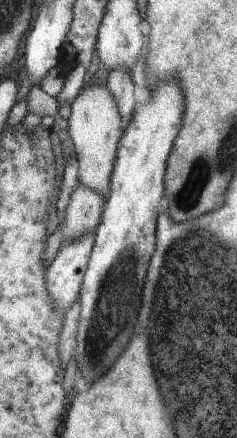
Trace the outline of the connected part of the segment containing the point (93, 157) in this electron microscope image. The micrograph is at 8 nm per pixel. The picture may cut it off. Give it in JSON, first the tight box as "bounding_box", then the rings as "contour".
{"bounding_box":[67,82,129,197],"contour":[[[97,82],[88,84],[79,91],[71,103],[71,114],[67,116],[67,121],[79,163],[79,182],[107,197],[111,173],[114,171],[120,143],[129,121],[120,113],[119,104],[111,90]]]}

